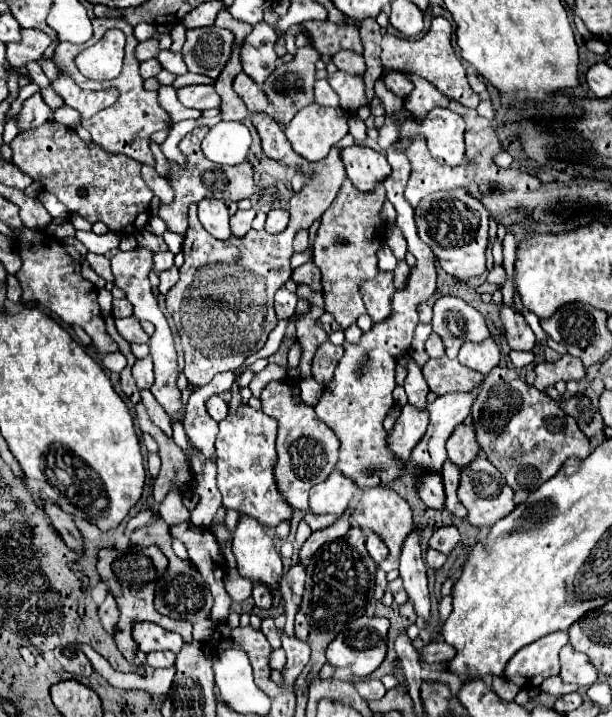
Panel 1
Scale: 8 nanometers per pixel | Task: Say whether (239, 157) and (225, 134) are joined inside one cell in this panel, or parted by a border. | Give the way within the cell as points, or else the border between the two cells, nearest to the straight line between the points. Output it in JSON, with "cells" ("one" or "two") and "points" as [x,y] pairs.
{"cells":"one","points":[[234,145]]}

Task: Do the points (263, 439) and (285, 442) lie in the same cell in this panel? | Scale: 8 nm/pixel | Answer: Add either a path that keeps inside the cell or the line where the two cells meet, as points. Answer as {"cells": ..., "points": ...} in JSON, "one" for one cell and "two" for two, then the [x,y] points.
{"cells":"two","points":[[261,410],[271,415],[278,422],[278,434],[275,440],[277,461],[276,465],[274,465],[274,479],[276,480],[276,487],[281,497]]}

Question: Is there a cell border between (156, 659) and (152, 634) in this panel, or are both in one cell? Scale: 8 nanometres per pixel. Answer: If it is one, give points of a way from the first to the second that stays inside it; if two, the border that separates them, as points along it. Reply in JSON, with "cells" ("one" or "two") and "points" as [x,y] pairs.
{"cells":"two","points":[[146,652],[152,652],[153,650],[169,649],[170,651],[172,651],[172,653],[176,654]]}

